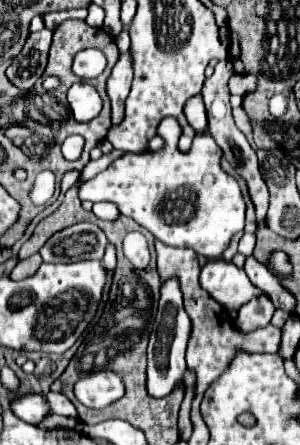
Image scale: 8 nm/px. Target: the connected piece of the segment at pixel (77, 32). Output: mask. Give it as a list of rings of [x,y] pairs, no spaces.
[[[63,21],[53,33],[53,45],[49,51],[49,63],[47,63],[45,77],[49,75],[57,75],[65,79],[71,77],[71,83],[73,83],[75,81],[75,75],[71,71],[73,57],[87,47],[97,47],[105,53],[107,65],[104,76],[107,73],[109,75],[119,57],[115,39],[111,39],[103,29],[89,27],[85,21]]]

